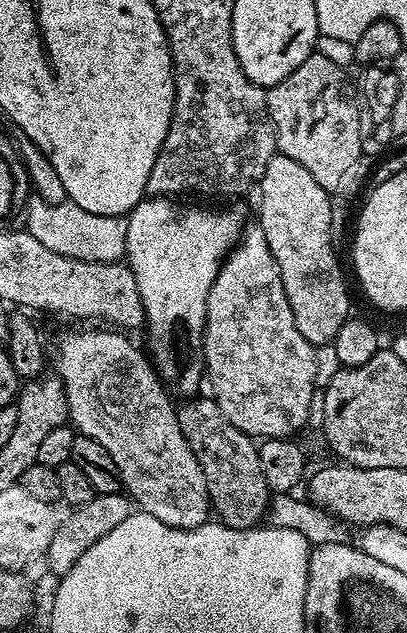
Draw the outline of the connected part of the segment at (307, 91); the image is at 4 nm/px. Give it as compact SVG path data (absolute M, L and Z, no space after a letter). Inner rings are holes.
M315 52L296 68L280 84L269 87L266 90L266 103L270 119L274 125L274 135L278 141L277 153L296 160L296 164L302 165L305 170L316 179L316 184L328 192L332 192L340 185L340 179L344 172L356 160L364 157L362 152L362 129L360 128L360 109L356 101L356 94L350 91L350 82L346 74L326 54Z

